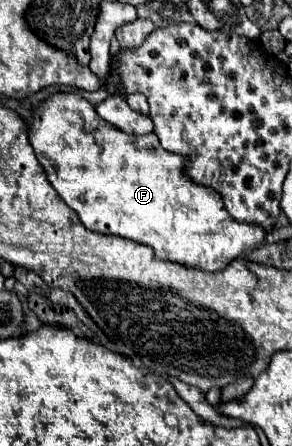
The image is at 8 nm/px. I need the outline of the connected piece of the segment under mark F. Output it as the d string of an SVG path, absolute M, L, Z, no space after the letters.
M56 93L44 99L38 107L34 107L34 117L26 125L30 145L34 147L50 185L62 201L78 213L80 221L90 231L126 237L152 247L156 257L204 271L220 271L242 251L254 249L264 241L266 231L262 227L246 225L228 217L220 195L214 193L214 189L196 185L182 175L186 157L168 153L154 133L136 137L120 133L120 129L112 129L112 125L100 119L94 107L76 93Z

